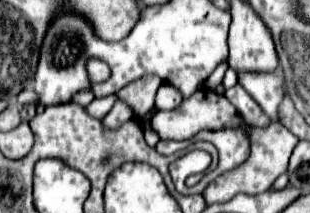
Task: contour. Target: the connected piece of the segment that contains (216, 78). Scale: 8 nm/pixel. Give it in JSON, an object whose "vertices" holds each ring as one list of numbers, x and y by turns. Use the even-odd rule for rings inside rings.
{"vertices":[[228,62,221,63,204,82,206,88,214,90,219,84,221,84,225,72,227,71,228,68,229,68]]}

